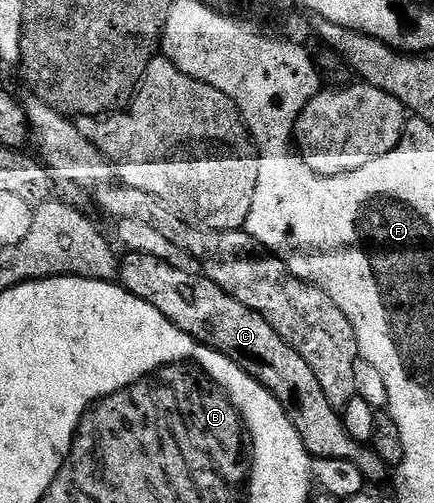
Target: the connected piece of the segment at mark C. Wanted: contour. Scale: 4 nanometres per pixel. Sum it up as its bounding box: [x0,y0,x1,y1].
[117,251,386,484]

